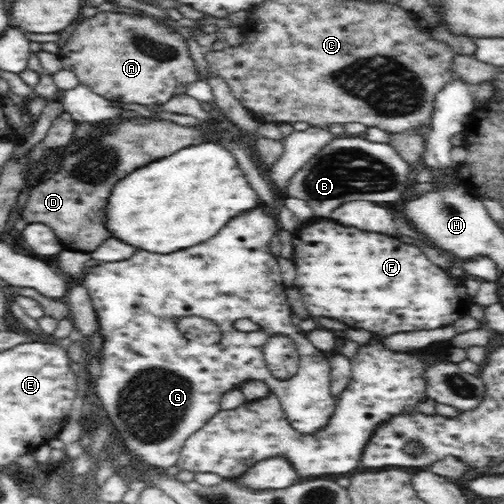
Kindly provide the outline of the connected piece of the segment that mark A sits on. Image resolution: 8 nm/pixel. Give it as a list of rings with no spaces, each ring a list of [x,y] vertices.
[[[100,11],[94,16],[83,20],[77,27],[75,31],[71,34],[68,42],[65,46],[60,49],[59,56],[61,58],[61,64],[63,70],[72,71],[76,77],[78,77],[80,83],[85,87],[92,89],[92,92],[106,98],[107,100],[113,101],[116,104],[139,104],[144,106],[158,105],[161,106],[168,102],[168,100],[175,99],[178,96],[187,96],[186,95],[186,84],[191,82],[198,81],[198,72],[196,72],[196,64],[191,58],[191,53],[188,48],[187,40],[184,40],[184,36],[180,36],[180,32],[170,30],[168,28],[168,22],[162,24],[158,20],[150,17],[150,15],[142,14],[125,14],[125,13],[116,13],[108,11]]]

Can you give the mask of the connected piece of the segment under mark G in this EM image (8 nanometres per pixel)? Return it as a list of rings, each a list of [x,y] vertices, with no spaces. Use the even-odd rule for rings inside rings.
[[[256,208],[252,212],[244,212],[244,216],[236,216],[236,220],[232,220],[232,224],[227,224],[226,228],[218,231],[211,239],[206,240],[204,244],[196,244],[190,248],[183,248],[170,254],[144,252],[144,250],[136,250],[134,256],[130,256],[128,260],[119,260],[118,262],[105,262],[101,265],[96,265],[94,268],[89,268],[83,278],[82,284],[88,289],[90,298],[92,299],[96,313],[98,314],[99,331],[103,335],[103,359],[101,360],[101,370],[97,380],[94,382],[96,387],[97,396],[99,397],[102,410],[105,410],[109,421],[114,425],[114,432],[118,434],[123,440],[124,449],[128,450],[130,454],[133,454],[136,458],[139,458],[142,462],[156,466],[160,469],[168,468],[177,464],[177,460],[180,458],[180,453],[184,443],[194,433],[197,433],[203,426],[210,422],[217,412],[222,410],[221,396],[228,391],[241,390],[244,383],[250,381],[260,381],[269,386],[272,393],[276,395],[276,398],[281,402],[284,409],[286,418],[291,422],[291,425],[298,431],[304,434],[312,434],[318,432],[320,429],[327,425],[327,422],[332,418],[334,414],[337,397],[335,397],[330,390],[331,387],[331,366],[325,353],[314,347],[310,341],[308,341],[305,332],[303,332],[298,326],[292,323],[292,310],[289,299],[287,298],[287,287],[284,284],[282,278],[282,271],[278,264],[278,259],[272,252],[270,252],[270,238],[278,234],[280,226],[277,223],[276,217],[268,215],[266,212],[262,212],[262,208]],[[186,316],[198,316],[203,317],[212,322],[216,322],[221,327],[223,337],[220,338],[219,343],[215,345],[203,346],[195,341],[189,341],[186,337],[180,334],[180,331],[173,326],[174,320],[180,319]],[[250,319],[255,324],[260,326],[256,331],[238,331],[232,327],[234,320]],[[274,335],[284,335],[291,338],[296,342],[296,348],[298,348],[299,354],[299,369],[294,376],[288,376],[286,379],[280,379],[274,374],[269,372],[269,368],[265,363],[263,346],[268,342],[270,337]]]

